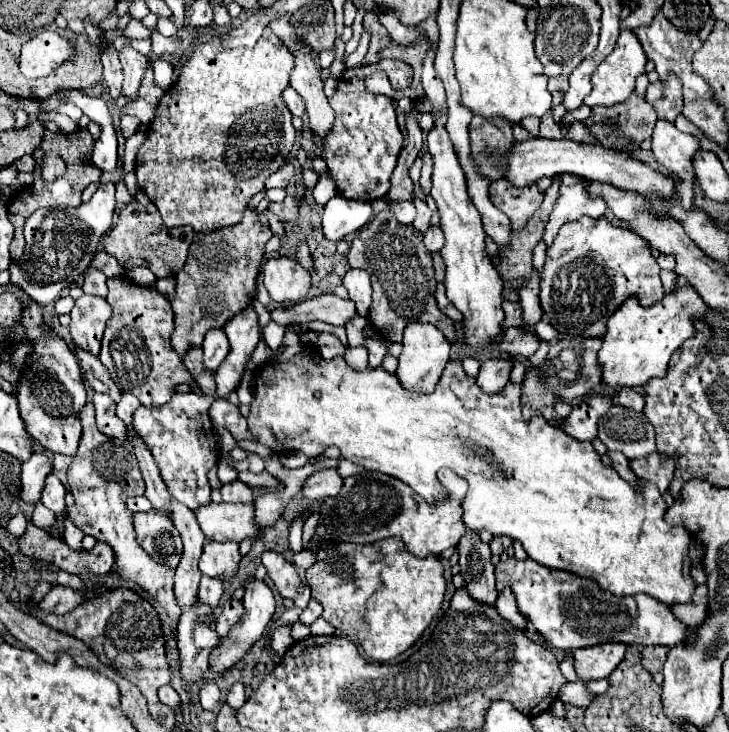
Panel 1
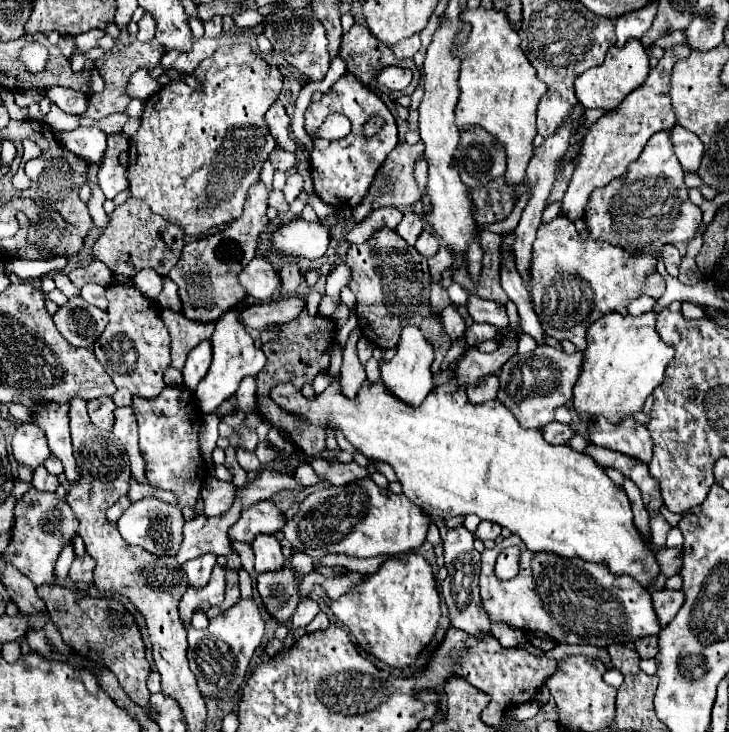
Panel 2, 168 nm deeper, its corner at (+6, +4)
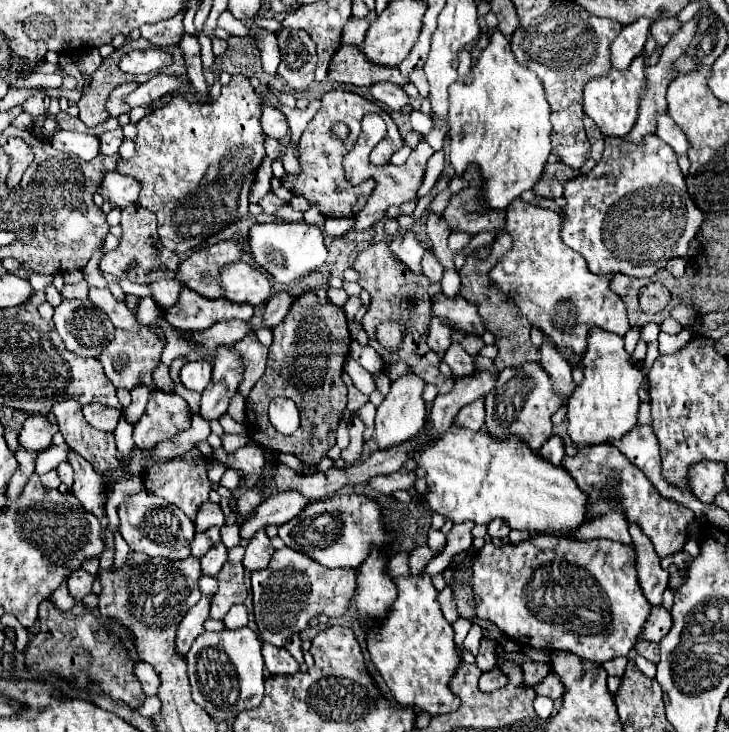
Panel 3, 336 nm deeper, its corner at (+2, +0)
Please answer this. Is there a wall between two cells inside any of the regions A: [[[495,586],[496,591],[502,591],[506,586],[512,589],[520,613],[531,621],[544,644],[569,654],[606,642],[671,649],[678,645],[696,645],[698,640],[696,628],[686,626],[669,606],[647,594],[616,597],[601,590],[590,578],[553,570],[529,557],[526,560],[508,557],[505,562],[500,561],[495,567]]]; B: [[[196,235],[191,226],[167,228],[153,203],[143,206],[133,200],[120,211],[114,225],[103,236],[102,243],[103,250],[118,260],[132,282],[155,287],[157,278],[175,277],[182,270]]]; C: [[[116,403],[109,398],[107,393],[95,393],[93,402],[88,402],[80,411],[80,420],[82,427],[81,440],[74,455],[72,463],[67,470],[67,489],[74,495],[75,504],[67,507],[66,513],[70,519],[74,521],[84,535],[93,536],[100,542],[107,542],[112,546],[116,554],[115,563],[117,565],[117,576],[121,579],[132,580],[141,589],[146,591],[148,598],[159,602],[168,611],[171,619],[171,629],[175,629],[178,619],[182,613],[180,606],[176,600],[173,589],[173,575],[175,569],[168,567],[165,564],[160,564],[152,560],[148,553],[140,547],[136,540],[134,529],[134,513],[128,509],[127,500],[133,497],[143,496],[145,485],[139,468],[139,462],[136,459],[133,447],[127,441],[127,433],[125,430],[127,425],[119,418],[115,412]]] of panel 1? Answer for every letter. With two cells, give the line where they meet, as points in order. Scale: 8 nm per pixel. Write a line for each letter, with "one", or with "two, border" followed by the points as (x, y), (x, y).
A: one
B: two, border (125, 269), (129, 266), (147, 267), (157, 277)
C: two, border (93, 402), (96, 426), (111, 438), (126, 441)

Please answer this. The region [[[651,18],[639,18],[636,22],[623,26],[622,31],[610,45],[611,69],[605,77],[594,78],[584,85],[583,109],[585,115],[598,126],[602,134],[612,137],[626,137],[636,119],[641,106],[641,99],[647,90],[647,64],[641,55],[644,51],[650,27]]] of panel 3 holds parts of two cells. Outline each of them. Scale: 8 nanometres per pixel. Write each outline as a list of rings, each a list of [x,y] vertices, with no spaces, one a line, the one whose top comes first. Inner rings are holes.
[[[639,18],[636,22],[623,26],[622,31],[610,45],[611,67],[626,70],[634,58],[641,56],[644,51],[650,27],[651,18]]]
[[[637,56],[626,70],[611,67],[605,77],[594,78],[584,85],[583,109],[585,115],[598,126],[602,134],[612,137],[626,137],[636,119],[641,106],[641,99],[647,90],[647,64],[643,56]]]

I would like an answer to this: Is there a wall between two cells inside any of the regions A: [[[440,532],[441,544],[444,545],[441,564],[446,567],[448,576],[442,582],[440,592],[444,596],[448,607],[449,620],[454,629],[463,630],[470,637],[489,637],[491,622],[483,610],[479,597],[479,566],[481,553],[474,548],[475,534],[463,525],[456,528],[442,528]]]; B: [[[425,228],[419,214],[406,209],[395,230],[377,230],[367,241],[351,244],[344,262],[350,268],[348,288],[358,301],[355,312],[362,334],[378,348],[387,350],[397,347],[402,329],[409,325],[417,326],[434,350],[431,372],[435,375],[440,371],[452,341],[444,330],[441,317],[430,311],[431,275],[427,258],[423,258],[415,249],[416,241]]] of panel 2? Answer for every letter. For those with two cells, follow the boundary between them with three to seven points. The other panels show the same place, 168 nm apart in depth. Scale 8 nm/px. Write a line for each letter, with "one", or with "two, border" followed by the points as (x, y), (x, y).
A: one
B: two, border (395, 230), (407, 245), (414, 247)

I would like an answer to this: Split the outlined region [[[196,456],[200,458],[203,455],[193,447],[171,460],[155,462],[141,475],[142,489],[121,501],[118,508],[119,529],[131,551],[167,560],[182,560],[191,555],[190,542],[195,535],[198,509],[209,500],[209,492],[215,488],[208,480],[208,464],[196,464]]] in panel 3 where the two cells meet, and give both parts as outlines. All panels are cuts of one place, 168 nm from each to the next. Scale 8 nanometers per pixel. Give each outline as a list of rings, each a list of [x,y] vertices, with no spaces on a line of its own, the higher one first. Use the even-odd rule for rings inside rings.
[[[193,447],[189,452],[178,455],[171,460],[165,460],[164,462],[155,462],[152,466],[149,466],[146,471],[143,471],[141,478],[143,478],[143,487],[150,491],[151,494],[164,498],[167,502],[178,506],[182,509],[182,512],[190,518],[192,523],[195,523],[195,519],[198,515],[198,509],[202,507],[203,502],[209,500],[209,492],[215,487],[210,480],[208,480],[207,466],[208,464],[202,462],[196,464],[194,458],[198,456],[202,457],[202,452],[196,447]]]
[[[145,487],[121,501],[118,514],[121,535],[131,551],[167,560],[182,560],[191,555],[190,542],[195,535],[195,523],[181,508],[151,494]]]

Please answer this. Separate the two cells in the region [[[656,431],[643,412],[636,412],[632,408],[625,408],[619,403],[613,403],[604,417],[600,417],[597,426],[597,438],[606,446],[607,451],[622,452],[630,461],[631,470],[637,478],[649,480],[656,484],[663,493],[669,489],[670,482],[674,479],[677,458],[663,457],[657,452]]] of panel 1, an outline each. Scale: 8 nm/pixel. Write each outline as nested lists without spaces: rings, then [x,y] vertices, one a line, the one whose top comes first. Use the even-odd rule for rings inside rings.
[[[613,403],[597,426],[597,438],[607,451],[622,452],[629,461],[657,451],[656,431],[643,412]]]
[[[655,451],[643,458],[635,458],[634,461],[630,461],[630,464],[637,478],[653,482],[663,493],[669,489],[670,482],[674,479],[676,462],[676,457],[663,457],[660,452]]]

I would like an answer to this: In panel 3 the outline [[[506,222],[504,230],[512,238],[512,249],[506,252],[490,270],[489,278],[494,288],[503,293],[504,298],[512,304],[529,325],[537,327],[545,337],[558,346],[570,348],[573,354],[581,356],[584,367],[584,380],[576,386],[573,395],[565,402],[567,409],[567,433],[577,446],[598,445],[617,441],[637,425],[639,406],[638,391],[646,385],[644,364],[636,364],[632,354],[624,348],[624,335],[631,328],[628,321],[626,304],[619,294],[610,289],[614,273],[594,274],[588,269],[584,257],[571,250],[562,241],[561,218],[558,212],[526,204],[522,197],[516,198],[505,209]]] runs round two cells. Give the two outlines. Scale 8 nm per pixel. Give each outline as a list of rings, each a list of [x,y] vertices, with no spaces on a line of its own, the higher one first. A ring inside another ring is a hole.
[[[522,197],[516,198],[505,209],[506,222],[504,230],[512,238],[512,249],[506,252],[490,270],[489,278],[494,288],[503,293],[504,298],[512,300],[512,304],[529,325],[537,327],[545,337],[558,346],[570,348],[576,356],[584,357],[587,350],[587,337],[592,329],[603,329],[611,333],[623,336],[630,330],[626,304],[619,294],[610,289],[610,282],[614,273],[594,274],[588,269],[584,257],[578,252],[571,250],[562,241],[561,218],[558,212],[548,208],[540,208],[535,205],[526,204]]]
[[[597,328],[592,329],[587,337],[587,350],[581,360],[584,380],[565,402],[567,433],[577,446],[617,441],[637,425],[641,404],[638,391],[646,385],[646,375],[644,364],[632,360],[632,354],[624,348],[624,343],[623,336]]]

